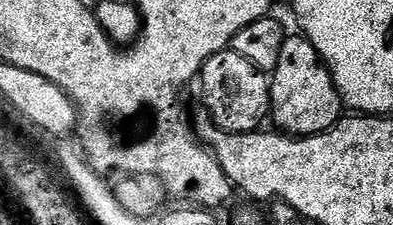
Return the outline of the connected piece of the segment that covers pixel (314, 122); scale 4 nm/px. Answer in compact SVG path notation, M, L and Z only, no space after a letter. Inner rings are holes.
M302 34L288 35L286 42L281 46L281 58L277 58L277 66L274 72L270 73L269 79L270 119L275 119L274 127L288 136L298 138L327 132L334 124L338 124L344 115L345 105L333 82L331 72L327 69L327 63L321 58L313 42L309 42Z

